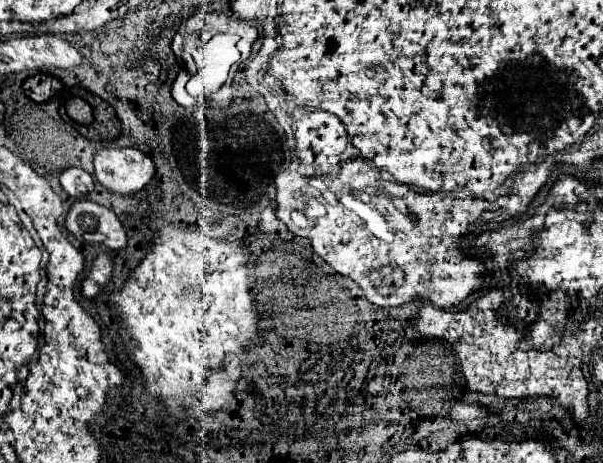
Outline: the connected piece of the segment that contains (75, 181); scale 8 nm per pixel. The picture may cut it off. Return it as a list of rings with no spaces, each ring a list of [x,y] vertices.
[[[68,168],[60,174],[60,184],[64,192],[68,192],[72,198],[82,198],[90,190],[94,190],[92,176],[82,168]]]

